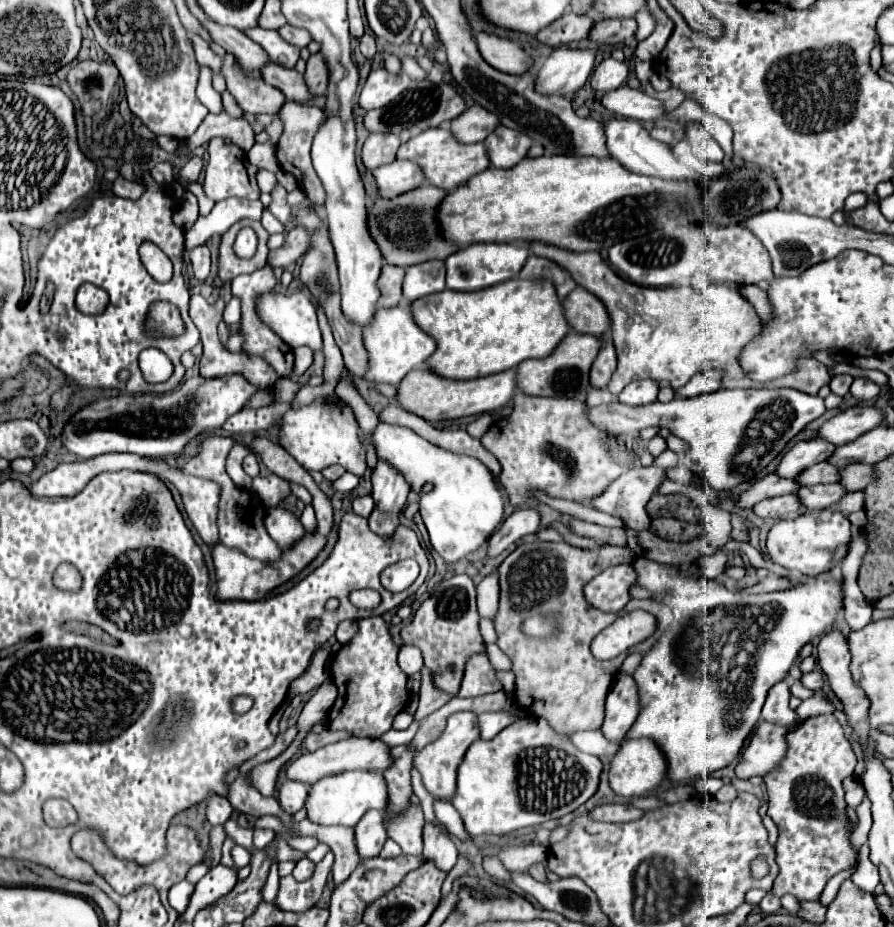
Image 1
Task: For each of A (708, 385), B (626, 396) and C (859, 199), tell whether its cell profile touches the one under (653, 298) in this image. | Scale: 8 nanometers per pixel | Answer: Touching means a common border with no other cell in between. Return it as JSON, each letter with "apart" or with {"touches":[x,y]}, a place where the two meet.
{"A":{"touches":[702,371]},"B":{"touches":[634,381]},"C":"apart"}

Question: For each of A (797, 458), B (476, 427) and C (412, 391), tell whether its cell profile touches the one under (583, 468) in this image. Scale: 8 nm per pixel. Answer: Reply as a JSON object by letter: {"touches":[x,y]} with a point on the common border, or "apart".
{"A":"apart","B":{"touches":[486,431]},"C":{"touches":[512,396]}}

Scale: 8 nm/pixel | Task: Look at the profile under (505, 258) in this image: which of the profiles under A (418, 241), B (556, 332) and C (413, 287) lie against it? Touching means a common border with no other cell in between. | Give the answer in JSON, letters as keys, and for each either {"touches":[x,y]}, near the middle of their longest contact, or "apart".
{"A":{"touches":[451,253]},"B":{"touches":[483,288]},"C":{"touches":[444,275]}}

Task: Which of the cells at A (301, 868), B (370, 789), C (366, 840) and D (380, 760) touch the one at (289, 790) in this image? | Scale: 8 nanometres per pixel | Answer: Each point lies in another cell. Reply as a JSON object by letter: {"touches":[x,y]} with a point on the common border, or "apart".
{"A":"apart","B":{"touches":[306,797]},"C":"apart","D":{"touches":[298,781]}}

